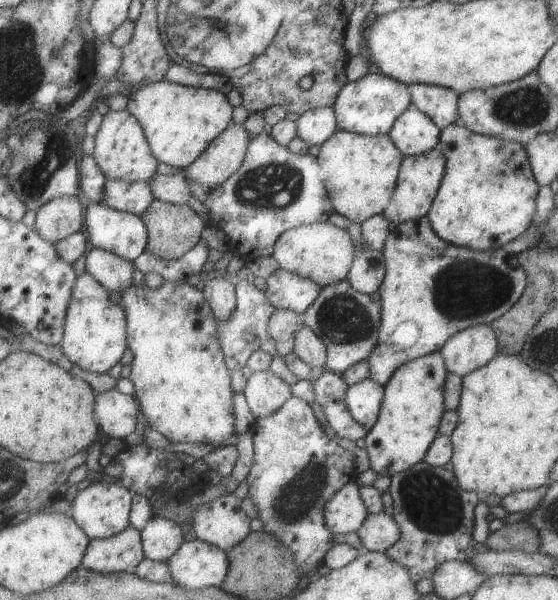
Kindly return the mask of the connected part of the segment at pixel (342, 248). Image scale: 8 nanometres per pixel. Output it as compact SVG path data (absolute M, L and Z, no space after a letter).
M313 223L291 229L279 237L273 257L282 269L297 273L301 277L315 281L321 288L341 283L349 277L355 261L353 237L347 229L339 229L333 223Z

